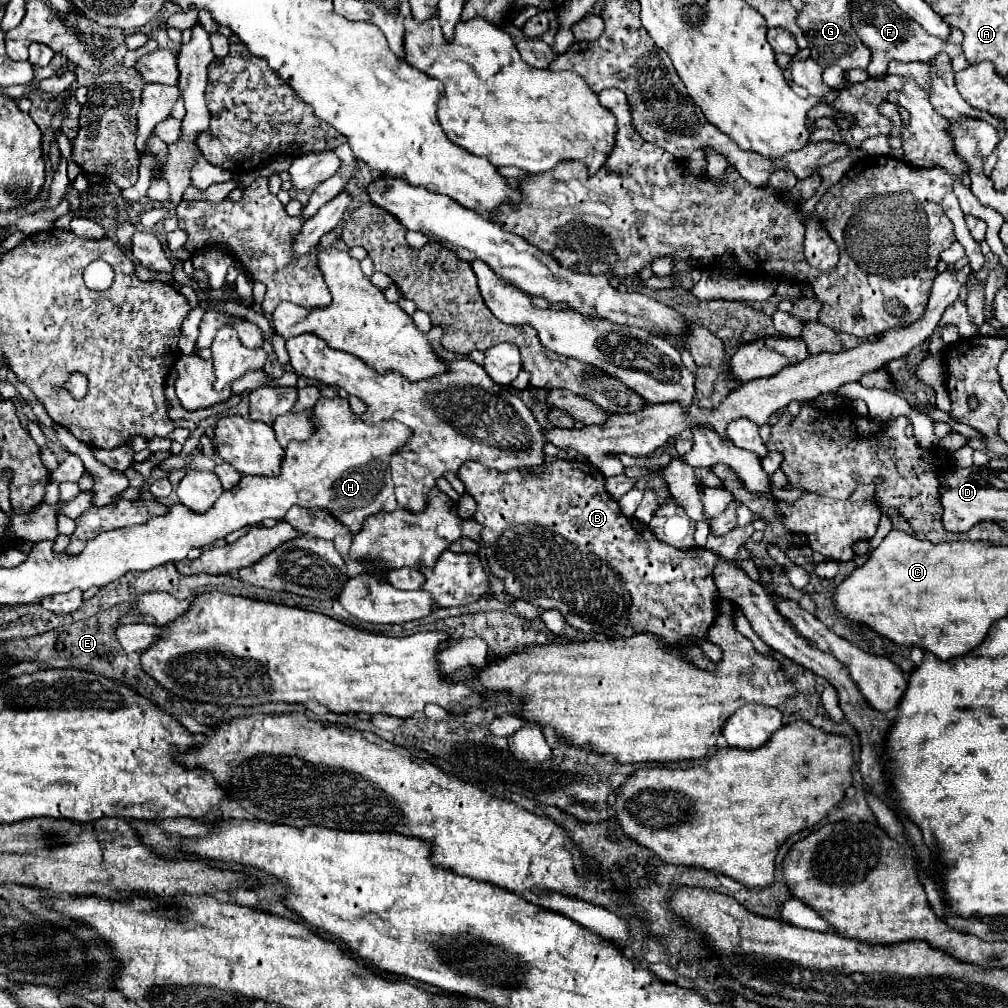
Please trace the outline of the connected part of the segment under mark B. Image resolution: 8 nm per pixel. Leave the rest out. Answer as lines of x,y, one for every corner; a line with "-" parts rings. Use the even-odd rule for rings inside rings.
467,460
459,472
457,478
465,484
467,494
471,494
477,500
477,512
475,512
475,520
483,526
481,530
481,540
485,542
485,558
489,564
489,572
499,578
505,584
505,592
513,598
531,602
533,606
539,608
557,608
563,618
567,620
569,626
573,626
575,630
583,632
583,634
599,634
603,638
629,638
641,632
651,632
657,636
663,636
665,644
669,650
683,650
687,658
693,658
693,662
699,668
713,668
715,664
703,656
703,652
693,644
693,638
697,640
705,640
711,626
715,624
715,616
717,616
717,586
715,580
711,576
717,554
713,554
707,548
691,548
691,550
677,550
677,548
669,548
667,544
663,544
661,540
655,538
655,534
639,520
635,518
625,518
619,510
617,500
605,490
605,476
589,462
577,462
577,460
555,460
555,462
547,462
539,468
533,470
509,470
509,472
499,472
499,470
489,470
485,466
481,466
475,460

